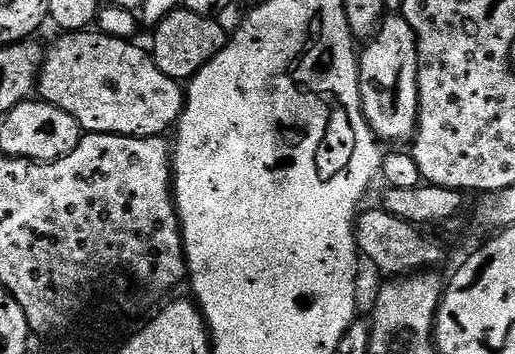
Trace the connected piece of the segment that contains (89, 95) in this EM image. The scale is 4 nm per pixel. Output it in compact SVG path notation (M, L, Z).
M96 29L65 32L50 50L44 51L39 75L40 97L55 108L63 108L81 125L82 131L91 134L122 134L132 138L156 138L164 130L172 131L181 119L185 107L185 90L176 78L167 76L155 64L148 49L140 50L133 40L112 38Z

